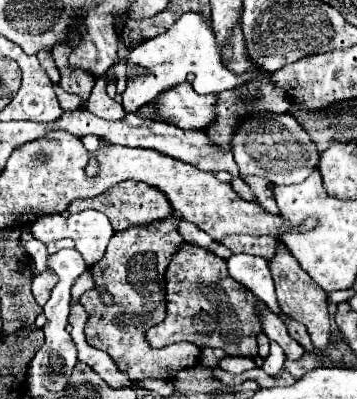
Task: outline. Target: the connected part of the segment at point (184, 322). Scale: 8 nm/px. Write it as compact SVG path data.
M183 244L167 270L167 318L147 332L147 342L163 348L173 342L191 342L199 348L221 348L227 356L257 356L257 336L263 332L255 314L255 296L247 294L239 282L231 282L227 262L217 254Z

